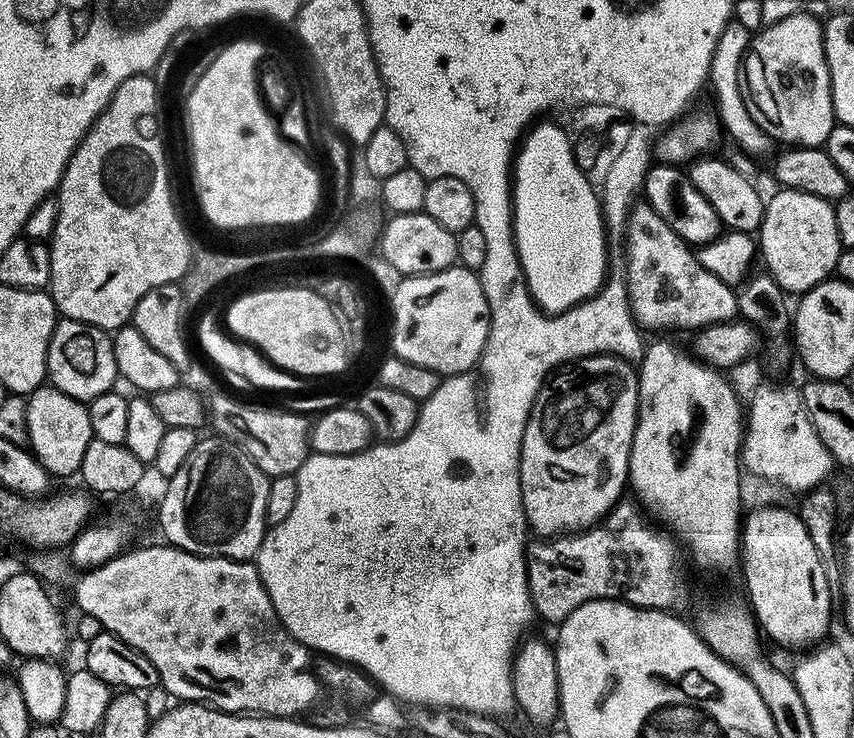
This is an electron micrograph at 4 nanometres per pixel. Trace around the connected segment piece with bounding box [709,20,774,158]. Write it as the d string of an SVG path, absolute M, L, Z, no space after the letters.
M731 20L719 36L718 46L714 50L714 58L711 59L711 70L709 72L710 90L714 92L714 107L717 120L720 121L721 129L738 144L741 153L753 158L761 158L773 147L773 140L765 134L761 127L757 126L750 117L748 107L745 104L744 86L740 84L740 70L744 54L749 51L751 45L751 31L738 20Z

